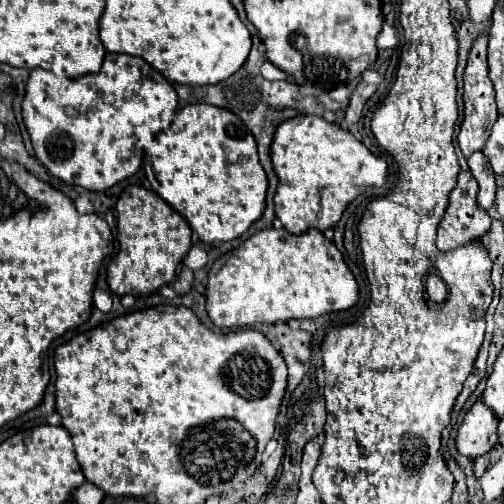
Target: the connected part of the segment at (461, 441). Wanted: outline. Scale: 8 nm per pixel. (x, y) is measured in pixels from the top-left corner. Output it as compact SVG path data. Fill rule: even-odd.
M476 401L466 413L458 435L456 447L462 455L476 459L486 455L498 441L498 421L496 413L482 401Z

